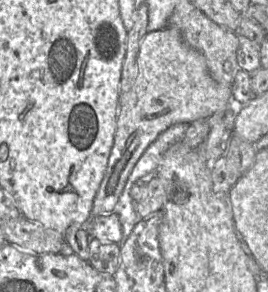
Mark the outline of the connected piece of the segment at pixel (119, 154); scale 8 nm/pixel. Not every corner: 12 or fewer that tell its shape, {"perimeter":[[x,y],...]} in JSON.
{"perimeter":[[177,29],[147,32],[91,217],[145,150],[234,103]]}

